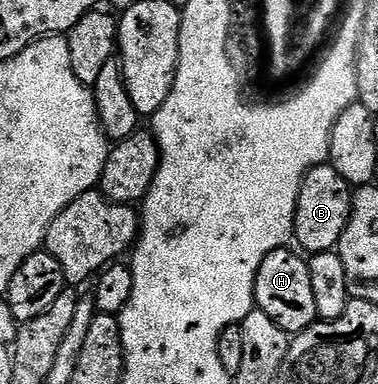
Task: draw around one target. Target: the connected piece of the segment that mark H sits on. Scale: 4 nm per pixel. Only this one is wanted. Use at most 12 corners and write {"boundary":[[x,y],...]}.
{"boundary":[[286,247],[259,263],[253,299],[285,333],[319,318],[308,260]]}

